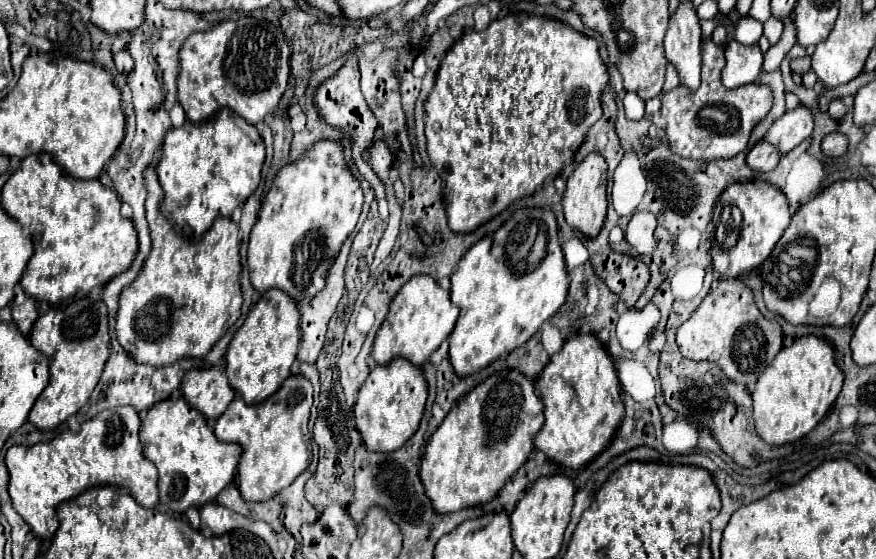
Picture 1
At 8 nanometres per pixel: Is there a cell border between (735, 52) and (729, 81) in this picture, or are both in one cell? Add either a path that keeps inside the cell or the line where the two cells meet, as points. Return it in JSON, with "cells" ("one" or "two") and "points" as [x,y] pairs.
{"cells":"one","points":[[733,67]]}

